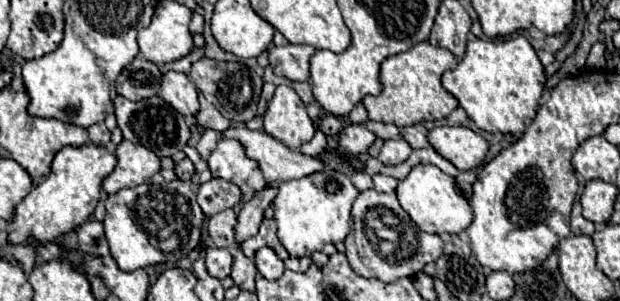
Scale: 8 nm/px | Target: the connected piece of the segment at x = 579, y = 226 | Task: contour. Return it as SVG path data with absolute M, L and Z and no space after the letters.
M576 200L576 202L574 202L574 206L572 206L572 218L570 218L572 234L592 236L592 234L594 234L594 224L592 224L592 222L588 222L580 212L582 212L582 206L580 206L580 202Z

